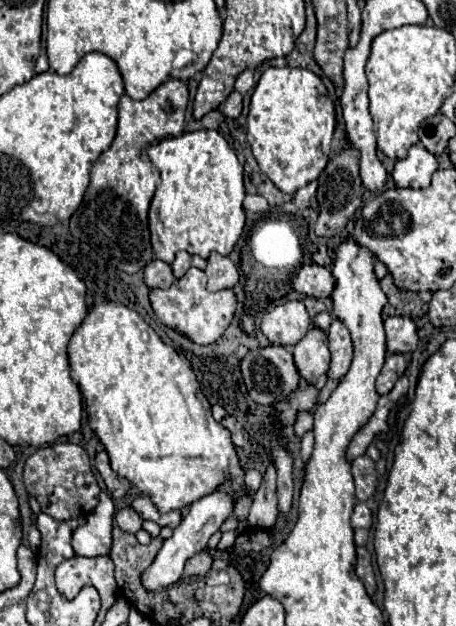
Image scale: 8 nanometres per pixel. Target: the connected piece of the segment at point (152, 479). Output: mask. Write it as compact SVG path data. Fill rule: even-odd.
M101 302L91 306L81 326L73 332L67 352L71 378L79 386L87 406L87 422L105 444L111 468L147 494L157 510L181 510L215 490L231 494L235 502L249 496L243 480L245 470L239 464L231 434L225 426L213 420L211 404L201 394L191 366L175 352L175 348L167 346L135 310L121 302Z

